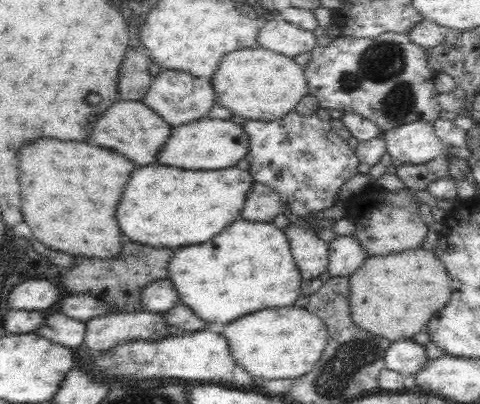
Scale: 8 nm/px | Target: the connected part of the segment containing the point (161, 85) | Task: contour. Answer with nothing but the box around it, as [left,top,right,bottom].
[141,69,215,127]

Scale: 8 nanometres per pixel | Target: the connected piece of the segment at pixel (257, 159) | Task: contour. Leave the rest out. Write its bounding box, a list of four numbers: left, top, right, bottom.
[243,111,360,220]

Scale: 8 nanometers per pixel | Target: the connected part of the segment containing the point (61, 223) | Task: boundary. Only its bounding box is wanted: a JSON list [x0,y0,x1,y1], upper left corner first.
[17,138,135,260]

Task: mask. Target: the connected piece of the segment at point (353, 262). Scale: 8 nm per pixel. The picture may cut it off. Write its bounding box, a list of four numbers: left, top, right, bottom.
[327,235,369,277]

